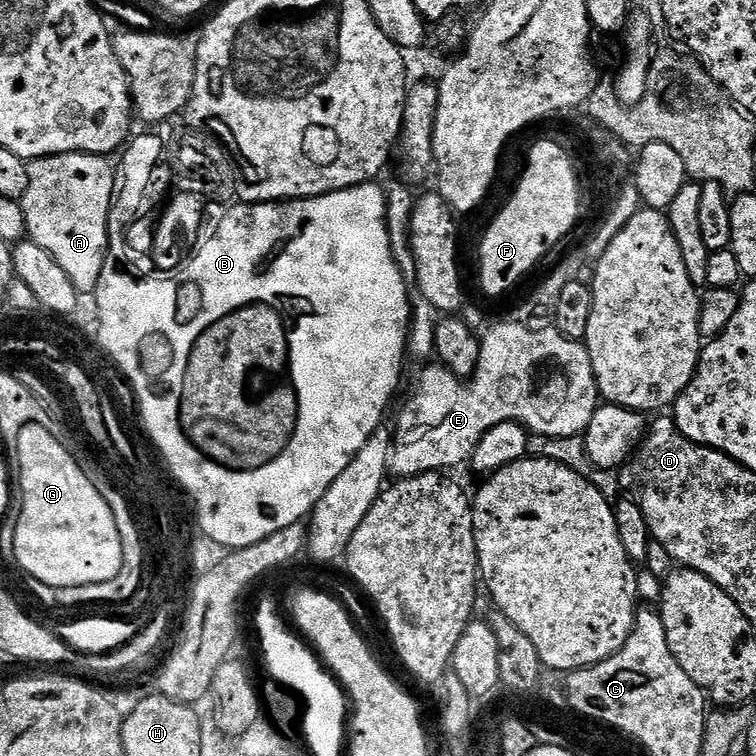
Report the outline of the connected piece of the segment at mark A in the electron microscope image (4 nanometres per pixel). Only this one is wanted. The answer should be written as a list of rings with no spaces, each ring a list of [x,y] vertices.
[[[63,152],[57,156],[41,156],[39,160],[28,164],[30,186],[26,186],[23,198],[24,217],[30,240],[49,252],[62,266],[73,286],[80,294],[95,293],[102,266],[109,259],[108,220],[112,216],[112,205],[118,191],[118,172],[108,165],[109,161],[102,156],[89,152]]]

